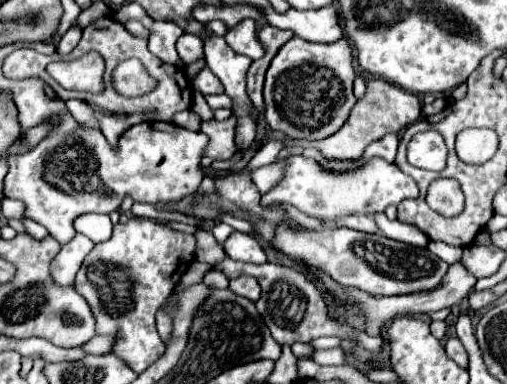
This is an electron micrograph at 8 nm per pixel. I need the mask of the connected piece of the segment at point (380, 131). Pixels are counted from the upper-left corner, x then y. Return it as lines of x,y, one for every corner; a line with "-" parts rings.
373,79
371,85
367,87
365,95
355,103
347,121
343,123
343,127
337,133
333,133
321,141
289,141
289,145
317,147
329,159
359,159
363,149
371,141
381,139
385,133
399,133
403,127
415,123
419,119
421,119
421,101
417,99
415,93
409,93
409,91
401,89
399,85
387,83
383,79

